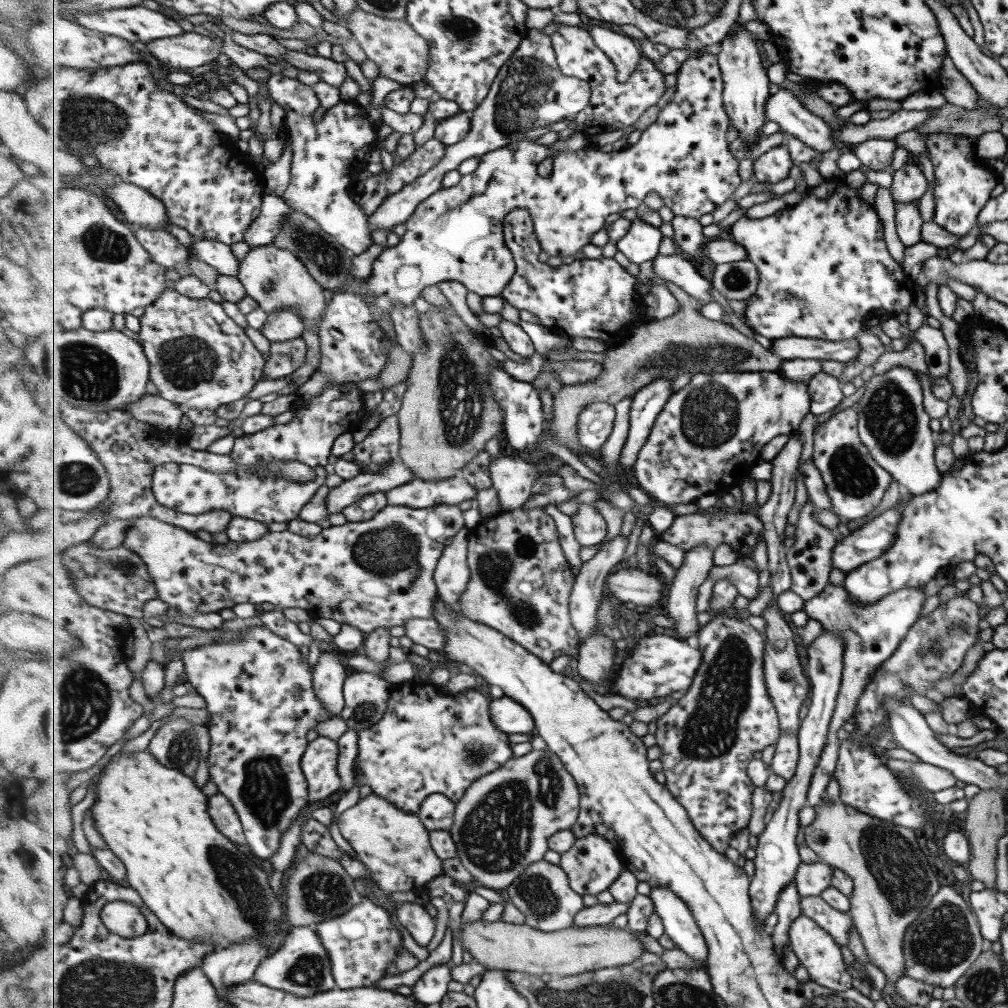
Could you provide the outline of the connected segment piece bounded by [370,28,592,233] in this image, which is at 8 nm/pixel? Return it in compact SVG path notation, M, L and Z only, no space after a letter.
M532 28L526 34L520 48L512 55L512 58L504 65L496 79L492 90L482 105L472 112L472 132L468 137L459 144L450 147L447 150L447 156L436 169L430 170L425 176L422 176L413 184L407 185L399 194L392 195L387 202L381 207L377 214L370 215L372 231L377 228L384 228L388 232L393 232L393 228L399 224L407 224L410 218L416 213L416 210L432 195L436 195L444 189L444 184L450 178L454 170L459 170L460 166L470 158L486 157L488 154L511 146L516 142L535 141L544 136L548 131L560 131L567 127L567 122L576 121L579 114L590 106L592 98L592 87L588 81L578 77L566 75L559 63L559 55L554 46L554 38L544 34L538 28Z

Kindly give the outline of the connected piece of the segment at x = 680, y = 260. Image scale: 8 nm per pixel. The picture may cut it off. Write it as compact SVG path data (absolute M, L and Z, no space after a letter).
M659 254L655 258L654 271L658 277L675 283L689 295L698 298L701 304L715 304L716 301L710 295L713 282L706 280L700 272L698 266L692 264L690 258L682 254L668 255Z

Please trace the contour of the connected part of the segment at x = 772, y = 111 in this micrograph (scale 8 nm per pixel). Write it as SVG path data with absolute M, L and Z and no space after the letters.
M781 88L770 97L766 107L766 118L777 122L788 134L796 136L818 152L842 149L843 153L854 153L854 144L845 144L833 136L834 127L812 111L790 90Z

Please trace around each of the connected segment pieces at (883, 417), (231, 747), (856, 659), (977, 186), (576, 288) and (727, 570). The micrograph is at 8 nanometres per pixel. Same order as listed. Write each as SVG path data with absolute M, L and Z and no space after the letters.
M897 365L884 374L874 374L865 386L853 409L859 416L859 436L875 461L913 495L936 490L943 474L935 463L936 433L930 429L931 419L924 410L922 389L914 370Z
M254 626L243 632L243 640L241 642L228 642L227 644L209 644L209 646L202 646L201 648L194 648L187 650L182 658L182 661L187 667L187 672L190 674L189 681L207 702L207 710L211 714L209 721L209 734L211 735L211 748L208 758L208 766L210 770L211 780L217 783L220 792L228 796L232 800L232 804L238 809L242 822L245 826L245 833L250 844L250 851L256 854L262 862L268 861L274 854L278 853L282 847L284 834L292 829L296 818L300 818L300 814L308 808L311 804L311 790L310 784L305 771L303 770L303 759L307 754L309 745L308 732L316 729L318 724L328 722L332 718L336 718L336 713L332 713L323 700L319 698L319 692L315 687L315 673L308 657L302 656L300 646L297 646L291 640L283 638L277 634L270 627Z
M828 583L818 595L807 601L805 612L810 618L817 620L822 629L830 635L840 637L844 642L843 649L843 677L842 688L839 690L838 702L834 716L831 718L831 726L828 730L828 741L821 755L809 792L809 806L818 806L826 795L826 787L832 775L835 775L838 759L840 740L837 732L846 722L854 722L852 713L856 713L856 702L863 694L868 680L874 678L873 674L878 666L882 665L899 647L900 642L906 637L910 628L917 622L920 610L924 606L926 594L924 587L904 587L870 605L858 605L854 603L848 590L844 586L835 586Z
M932 133L925 142L936 177L936 213L933 222L962 238L975 229L977 215L991 200L992 191L999 184L1000 175L982 163L983 160L975 152L975 144L962 135Z
M514 210L507 217L505 232L519 270L503 296L516 308L538 316L542 324L556 334L566 338L595 338L614 347L629 334L632 323L648 322L646 296L636 290L638 278L614 257L582 257L579 261L559 267L540 262L540 239L534 218L528 210Z
M742 563L725 566L716 565L710 572L710 578L716 582L722 579L732 579L738 585L741 594L750 600L758 598L760 592L762 592L759 572L750 569Z

